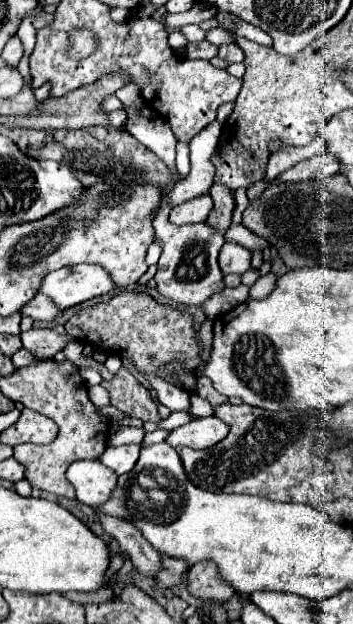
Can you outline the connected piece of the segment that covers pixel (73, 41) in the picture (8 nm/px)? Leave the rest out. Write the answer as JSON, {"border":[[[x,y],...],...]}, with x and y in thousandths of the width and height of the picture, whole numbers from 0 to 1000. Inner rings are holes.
{"border":[[[210,50],[198,56],[198,91],[244,95],[272,79],[272,56],[261,50]]]}

